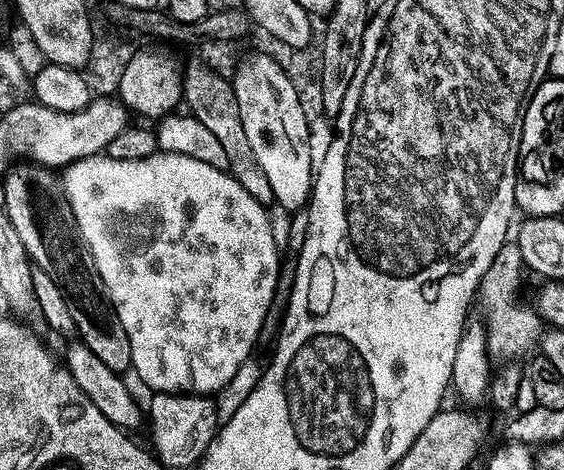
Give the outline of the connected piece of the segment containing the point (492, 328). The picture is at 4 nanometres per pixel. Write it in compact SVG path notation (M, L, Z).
M508 241L501 249L501 253L497 253L497 261L493 261L489 273L485 273L483 278L481 307L483 303L484 309L487 310L485 324L488 353L490 358L499 365L512 364L516 360L515 355L527 355L531 350L535 351L537 347L536 312L531 309L526 311L519 301L525 277L527 277L527 270L524 254L521 253L518 242Z

